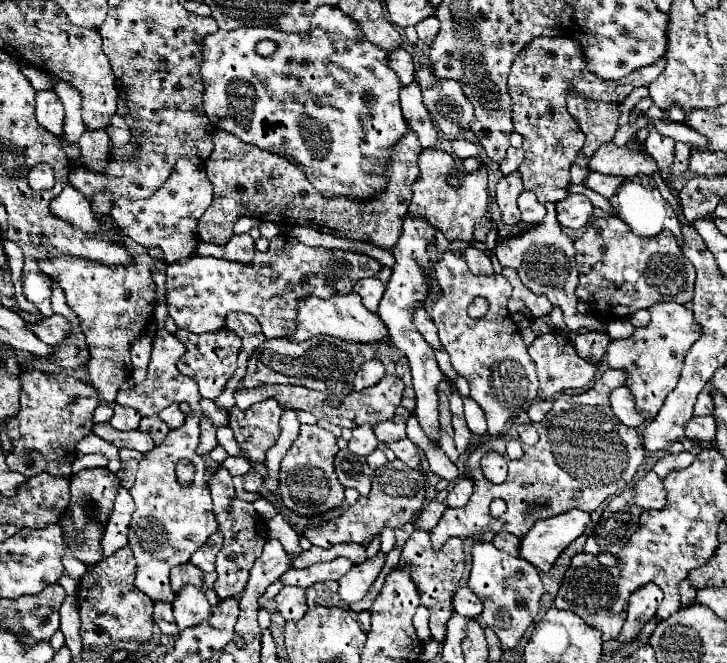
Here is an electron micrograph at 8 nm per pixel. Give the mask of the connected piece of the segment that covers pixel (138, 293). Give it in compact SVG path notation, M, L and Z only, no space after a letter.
M142 255L134 257L134 265L100 265L78 257L44 259L38 263L40 271L46 273L64 291L68 307L80 319L80 329L84 329L90 359L86 369L90 373L92 385L98 389L100 397L114 403L116 393L124 379L130 375L130 343L144 333L144 327L152 321L156 309L156 287L152 283L152 267L162 269L164 261Z

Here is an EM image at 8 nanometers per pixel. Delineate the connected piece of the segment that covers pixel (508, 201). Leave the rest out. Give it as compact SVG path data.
M514 171L510 175L504 175L496 183L496 203L502 213L502 223L504 225L516 225L520 223L520 211L516 205L518 195L524 191L520 171Z

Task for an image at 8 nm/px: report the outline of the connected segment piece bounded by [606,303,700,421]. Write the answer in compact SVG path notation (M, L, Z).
M658 303L648 311L652 313L650 325L636 329L630 339L610 341L606 361L612 369L624 369L628 373L626 385L636 395L636 409L650 421L656 417L656 411L660 411L660 403L664 403L666 395L674 389L676 377L682 371L684 355L700 337L700 327L694 321L692 311L678 303Z

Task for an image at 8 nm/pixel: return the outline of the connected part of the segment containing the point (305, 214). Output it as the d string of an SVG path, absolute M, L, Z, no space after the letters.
M408 129L406 137L394 145L392 159L388 163L388 189L376 199L356 203L354 199L346 197L320 197L306 179L304 171L294 163L254 145L246 145L230 133L216 131L214 151L204 163L206 175L214 187L214 199L198 221L198 239L214 245L224 245L234 235L232 227L240 217L254 217L258 221L272 221L280 227L302 225L348 241L362 241L372 243L380 249L392 249L400 237L402 217L408 211L412 199L412 183L418 177L420 151L422 147L416 135L412 133L412 129Z

